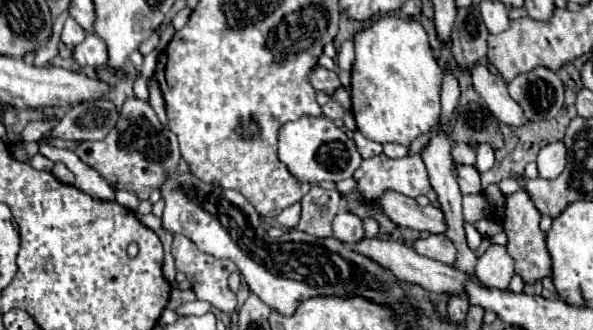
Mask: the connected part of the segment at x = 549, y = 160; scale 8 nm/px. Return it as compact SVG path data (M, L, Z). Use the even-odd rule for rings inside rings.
M553 141L547 143L537 157L537 167L539 167L539 177L543 179L555 179L567 165L567 149L563 141Z

